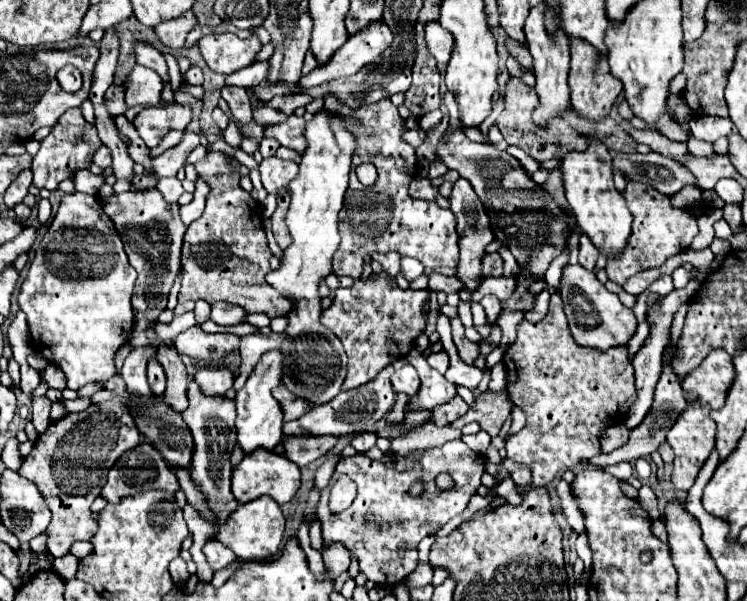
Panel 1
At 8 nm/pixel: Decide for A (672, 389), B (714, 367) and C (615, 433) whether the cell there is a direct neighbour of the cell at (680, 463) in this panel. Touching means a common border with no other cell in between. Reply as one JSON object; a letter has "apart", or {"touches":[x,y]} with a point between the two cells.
{"A":{"touches":[676,421]},"B":{"touches":[701,404]},"C":"apart"}

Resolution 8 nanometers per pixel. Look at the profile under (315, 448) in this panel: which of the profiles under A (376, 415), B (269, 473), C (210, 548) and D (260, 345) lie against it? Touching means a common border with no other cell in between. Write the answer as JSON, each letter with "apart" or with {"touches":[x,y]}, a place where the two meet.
{"A":{"touches":[311,435]},"B":{"touches":[291,461]},"C":"apart","D":"apart"}

